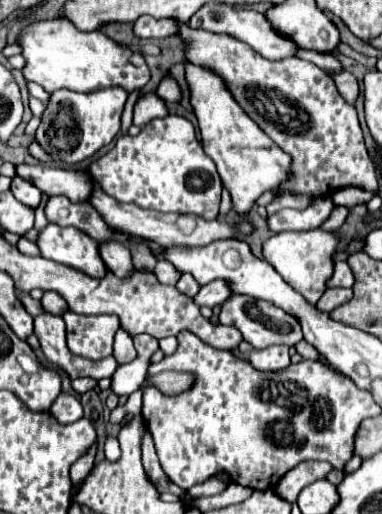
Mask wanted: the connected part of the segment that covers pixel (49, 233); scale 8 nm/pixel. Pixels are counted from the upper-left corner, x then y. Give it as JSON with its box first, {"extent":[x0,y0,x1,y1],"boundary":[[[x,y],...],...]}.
{"extent":[38,223,108,279],"boundary":[[[50,223],[44,231],[40,231],[38,249],[46,259],[78,269],[94,279],[104,277],[108,271],[100,257],[98,243],[92,243],[88,235],[74,227],[56,227]]]}

